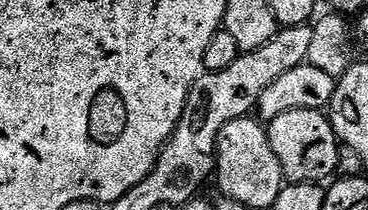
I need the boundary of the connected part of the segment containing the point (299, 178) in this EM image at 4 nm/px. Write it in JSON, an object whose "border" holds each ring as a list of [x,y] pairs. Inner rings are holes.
{"border":[[[292,109],[288,113],[280,113],[280,117],[269,120],[268,134],[272,153],[276,153],[276,161],[280,161],[283,180],[321,184],[322,179],[329,180],[329,175],[337,172],[340,140],[322,111]]]}

